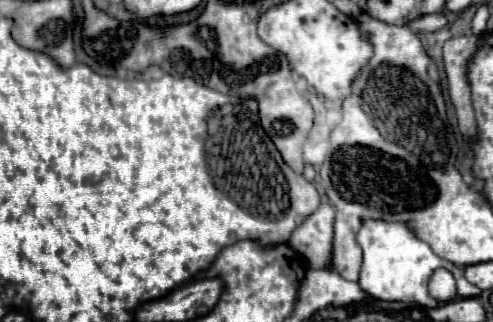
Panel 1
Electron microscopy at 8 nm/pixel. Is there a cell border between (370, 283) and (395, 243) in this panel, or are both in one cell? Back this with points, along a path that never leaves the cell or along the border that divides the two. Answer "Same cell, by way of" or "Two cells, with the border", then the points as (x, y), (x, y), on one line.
Same cell, by way of (375, 260)

